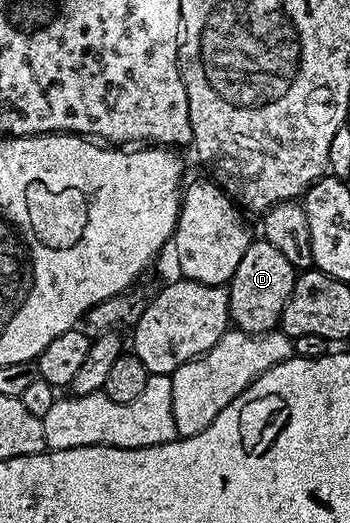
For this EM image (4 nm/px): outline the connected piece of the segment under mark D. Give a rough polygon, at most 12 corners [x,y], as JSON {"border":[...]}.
{"border":[[254,239],[227,283],[230,321],[280,325],[298,269]]}

